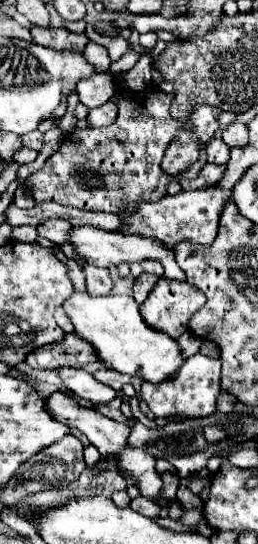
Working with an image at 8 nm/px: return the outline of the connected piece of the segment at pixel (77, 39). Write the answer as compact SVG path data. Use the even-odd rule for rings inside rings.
M31 25L31 37L35 43L41 43L45 47L55 47L55 49L73 49L73 51L83 51L87 45L85 35L71 33L67 29L53 29L53 27L35 27Z

